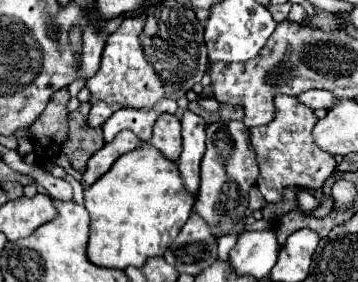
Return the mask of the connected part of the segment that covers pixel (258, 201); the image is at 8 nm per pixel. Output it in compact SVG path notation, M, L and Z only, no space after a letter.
M251 187L249 189L249 209L251 211L259 211L259 209L263 209L265 207L265 197L255 189L255 187Z

